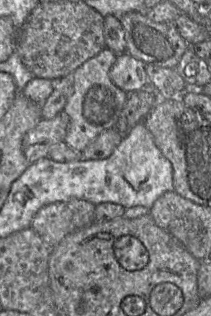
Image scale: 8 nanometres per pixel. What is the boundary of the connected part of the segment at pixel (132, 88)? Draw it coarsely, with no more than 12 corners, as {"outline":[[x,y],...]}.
{"outline":[[117,55],[112,82],[127,93],[149,85],[145,62]]}

